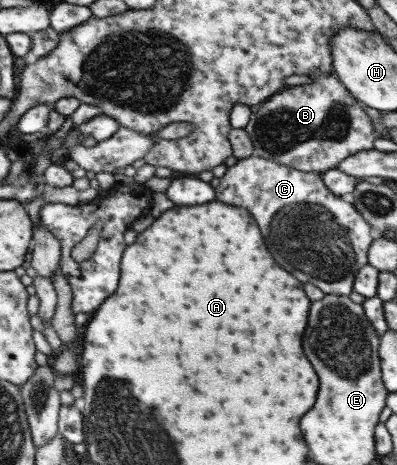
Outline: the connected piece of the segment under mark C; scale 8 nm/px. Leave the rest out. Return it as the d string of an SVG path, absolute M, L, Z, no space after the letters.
M252 155L238 159L234 166L227 167L216 188L216 200L246 208L256 218L274 260L300 282L310 282L325 294L352 294L356 273L369 263L368 251L373 241L370 237L370 224L352 204L330 192L321 173L302 172Z

